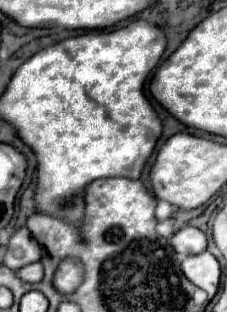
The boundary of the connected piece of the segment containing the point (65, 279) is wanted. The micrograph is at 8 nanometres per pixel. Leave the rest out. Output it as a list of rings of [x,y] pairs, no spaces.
[[[65,260],[59,264],[59,270],[55,274],[55,288],[63,294],[71,294],[83,276],[83,264],[77,260]]]

